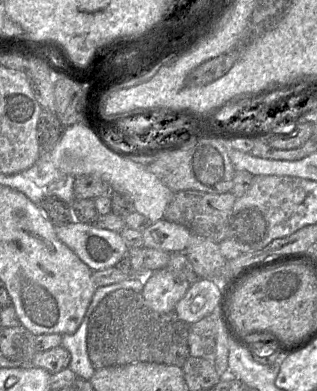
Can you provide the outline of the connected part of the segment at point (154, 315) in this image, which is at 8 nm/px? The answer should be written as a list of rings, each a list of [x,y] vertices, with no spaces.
[[[118,289],[107,294],[88,318],[88,356],[95,370],[138,362],[154,362],[182,368],[190,356],[189,325],[180,320],[174,312],[158,313],[152,310],[141,292]]]

